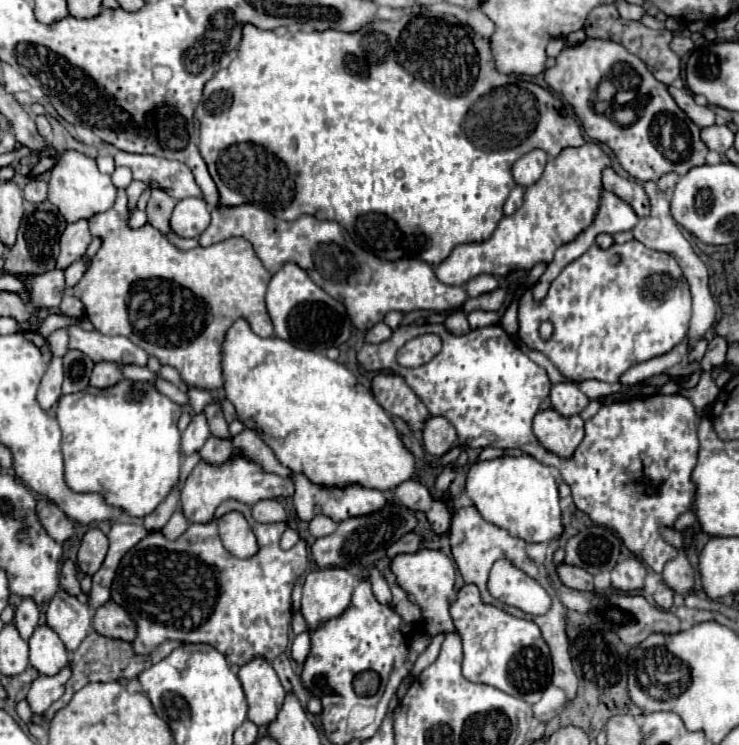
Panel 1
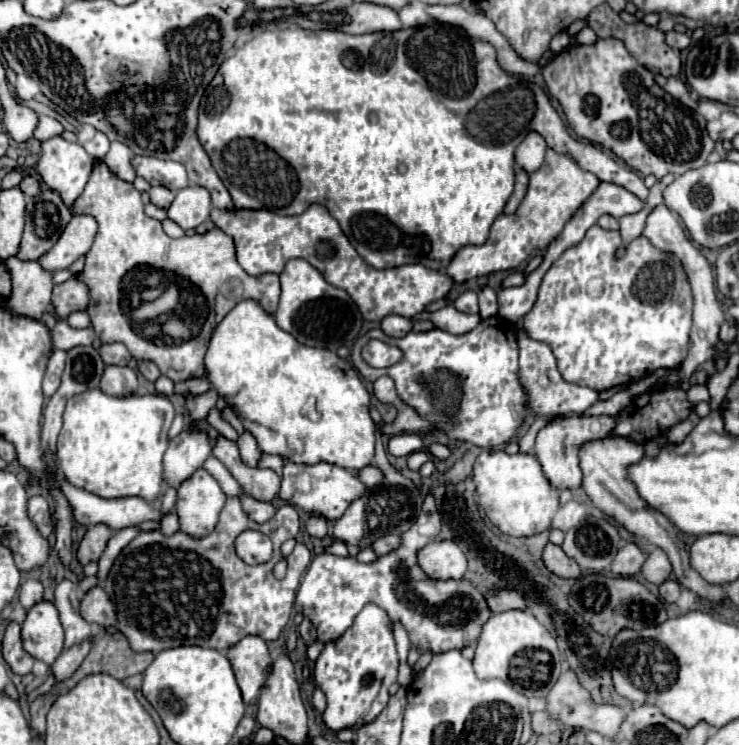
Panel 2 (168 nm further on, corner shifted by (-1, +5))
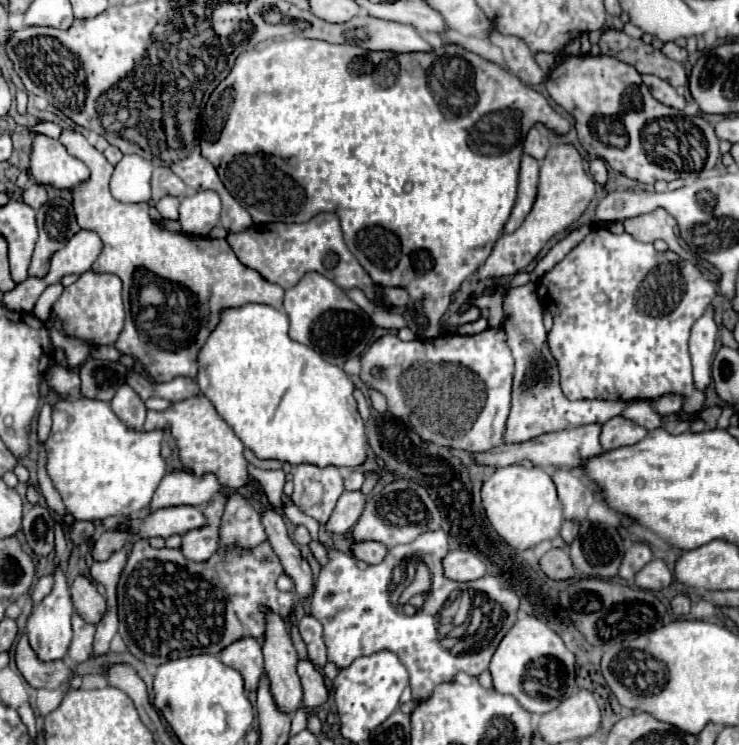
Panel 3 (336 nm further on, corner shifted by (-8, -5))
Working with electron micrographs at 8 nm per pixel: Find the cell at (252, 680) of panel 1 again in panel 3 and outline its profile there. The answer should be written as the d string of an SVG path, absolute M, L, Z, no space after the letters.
M237 640L229 648L225 648L219 658L223 664L235 668L243 676L247 692L255 692L259 688L259 680L263 674L263 646L259 640Z

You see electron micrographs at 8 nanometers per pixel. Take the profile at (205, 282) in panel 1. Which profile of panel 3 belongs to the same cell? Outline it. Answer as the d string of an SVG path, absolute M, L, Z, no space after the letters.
M63 130L59 142L69 150L69 154L77 156L91 170L91 178L73 192L73 210L77 216L77 224L83 230L93 230L103 240L103 252L93 264L95 274L115 274L123 282L123 302L125 302L125 326L115 342L115 348L123 356L133 356L145 368L145 372L153 378L153 382L169 382L173 378L197 378L199 370L199 350L217 328L219 314L229 308L241 308L249 302L267 304L275 310L283 310L283 294L285 290L277 284L269 284L251 268L245 268L235 252L229 248L225 240L201 238L201 236L185 236L163 230L149 218L149 204L123 204L111 198L109 192L109 176L113 166L107 162L103 152L97 152L79 132Z

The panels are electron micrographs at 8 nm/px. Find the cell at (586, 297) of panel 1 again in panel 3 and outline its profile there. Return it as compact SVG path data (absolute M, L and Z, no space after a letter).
M593 228L585 240L581 244L577 244L553 270L549 270L543 278L539 278L537 284L537 292L539 298L543 302L543 306L547 306L555 316L555 324L551 328L551 332L547 334L547 346L553 354L553 358L557 360L557 368L559 368L559 382L561 382L561 390L569 400L581 400L581 398L601 398L601 400L653 400L659 398L667 392L677 392L677 394L685 394L685 404L683 404L683 412L685 414L697 414L703 408L705 402L705 394L695 390L693 386L693 376L691 376L691 358L689 358L689 350L687 350L687 340L689 340L689 330L695 324L695 320L699 320L707 306L711 304L715 292L717 292L717 284L709 282L691 262L681 260L675 252L667 250L667 252L657 252L653 248L653 244L641 244L637 240L633 240L629 234L611 234L607 228Z

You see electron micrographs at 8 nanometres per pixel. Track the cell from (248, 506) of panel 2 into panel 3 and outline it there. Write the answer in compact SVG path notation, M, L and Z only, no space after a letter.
M231 492L221 518L221 546L237 544L243 548L253 548L263 540L267 540L267 536L259 520L259 512L243 494Z

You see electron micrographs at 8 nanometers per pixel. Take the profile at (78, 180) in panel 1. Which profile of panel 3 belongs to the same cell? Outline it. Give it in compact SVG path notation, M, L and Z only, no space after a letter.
M35 136L29 172L39 184L69 192L89 180L87 166L77 156L71 156L61 142L47 136Z

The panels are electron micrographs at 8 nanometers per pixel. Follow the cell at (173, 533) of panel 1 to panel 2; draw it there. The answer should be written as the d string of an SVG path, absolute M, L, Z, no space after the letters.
M168 512L168 514L162 518L162 522L160 522L160 532L166 534L166 536L178 532L178 528L180 528L180 526L178 526L178 516L176 516L176 512Z

